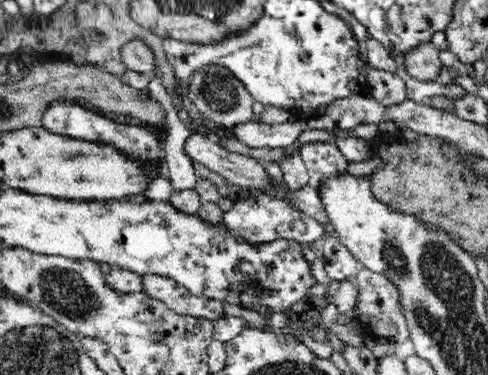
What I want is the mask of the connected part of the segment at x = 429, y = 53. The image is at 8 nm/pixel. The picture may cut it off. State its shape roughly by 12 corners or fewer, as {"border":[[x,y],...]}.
{"border":[[429,41],[404,56],[417,80],[440,83],[440,50]]}

